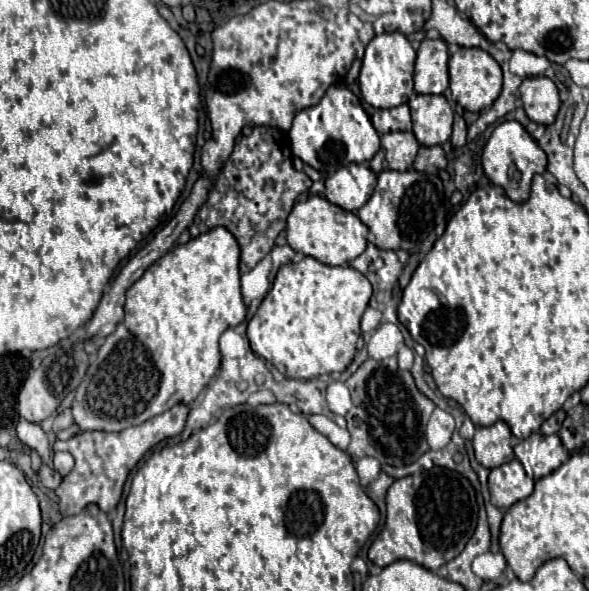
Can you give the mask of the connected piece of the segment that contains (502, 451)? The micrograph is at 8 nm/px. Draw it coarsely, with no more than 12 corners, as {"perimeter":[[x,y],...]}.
{"perimeter":[[505,422],[477,426],[475,458],[497,468],[515,458]]}

